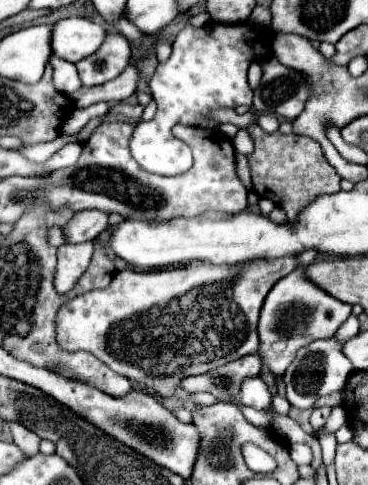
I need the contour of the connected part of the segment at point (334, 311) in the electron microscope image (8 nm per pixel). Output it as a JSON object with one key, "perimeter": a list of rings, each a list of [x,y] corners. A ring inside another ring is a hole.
{"perimeter":[[[306,266],[294,270],[292,274],[276,282],[276,286],[268,292],[260,312],[258,358],[262,360],[262,370],[268,370],[274,376],[274,380],[278,380],[286,372],[286,368],[296,358],[296,352],[302,346],[318,338],[332,338],[352,312],[350,304],[332,298],[328,292],[320,290],[320,286],[310,282],[304,270]]]}

